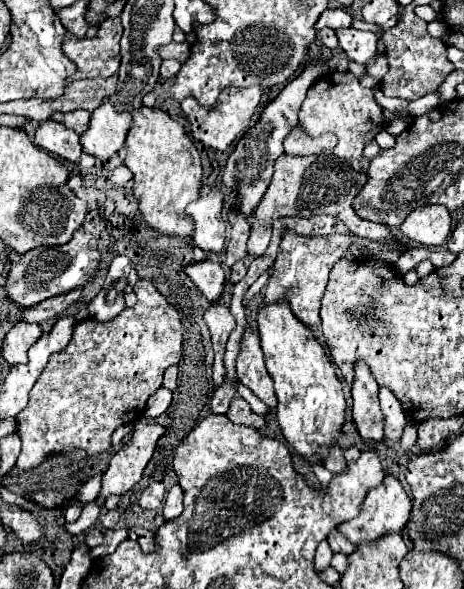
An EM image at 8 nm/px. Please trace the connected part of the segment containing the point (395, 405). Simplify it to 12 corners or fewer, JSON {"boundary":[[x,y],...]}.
{"boundary":[[380,388],[380,408],[386,418],[386,438],[400,442],[406,414],[400,400]]}

